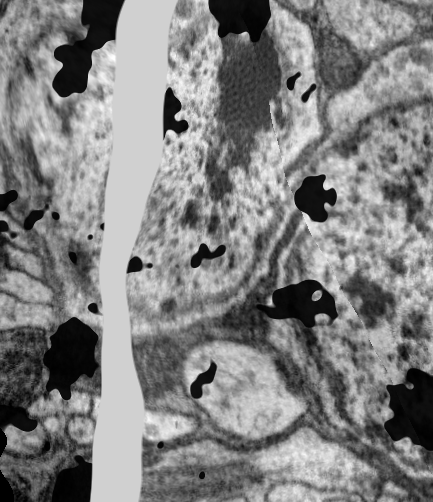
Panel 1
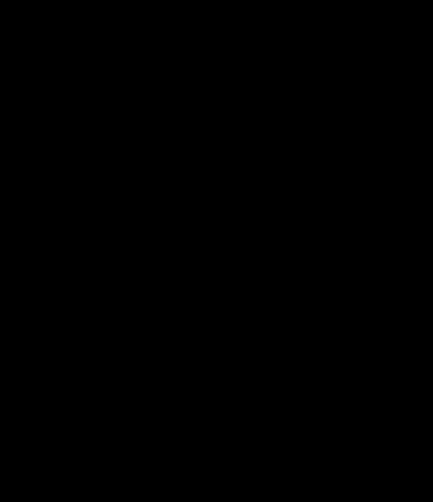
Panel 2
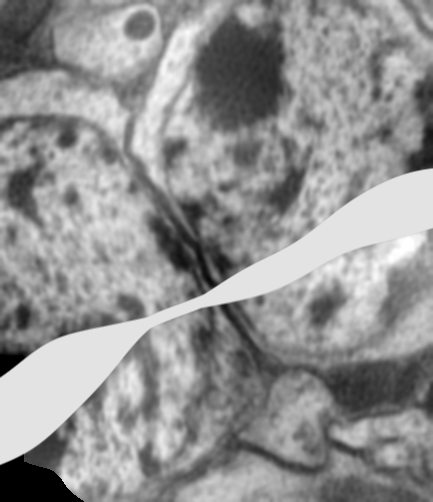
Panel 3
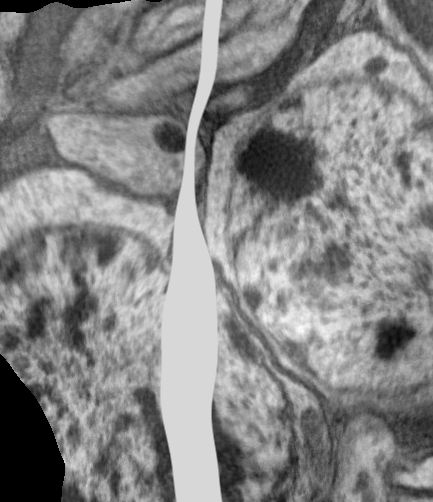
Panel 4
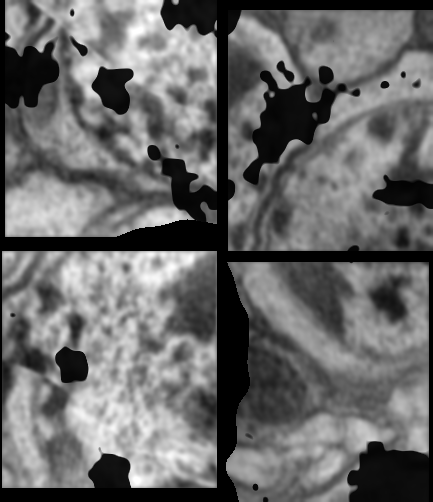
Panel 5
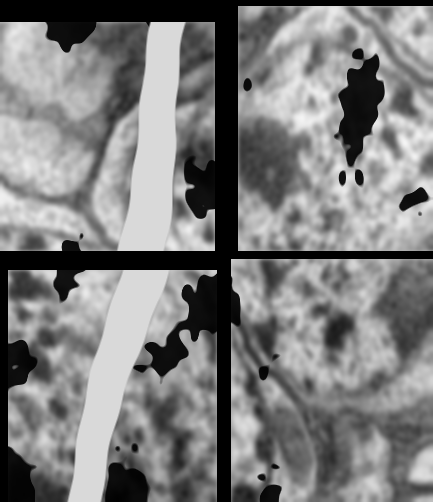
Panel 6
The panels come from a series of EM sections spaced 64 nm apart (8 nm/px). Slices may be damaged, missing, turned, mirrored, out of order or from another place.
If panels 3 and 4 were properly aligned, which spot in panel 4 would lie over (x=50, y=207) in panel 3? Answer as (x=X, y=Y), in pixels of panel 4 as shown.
(x=94, y=336)

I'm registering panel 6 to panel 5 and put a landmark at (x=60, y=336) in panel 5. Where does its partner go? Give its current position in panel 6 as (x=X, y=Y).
(x=406, y=141)

